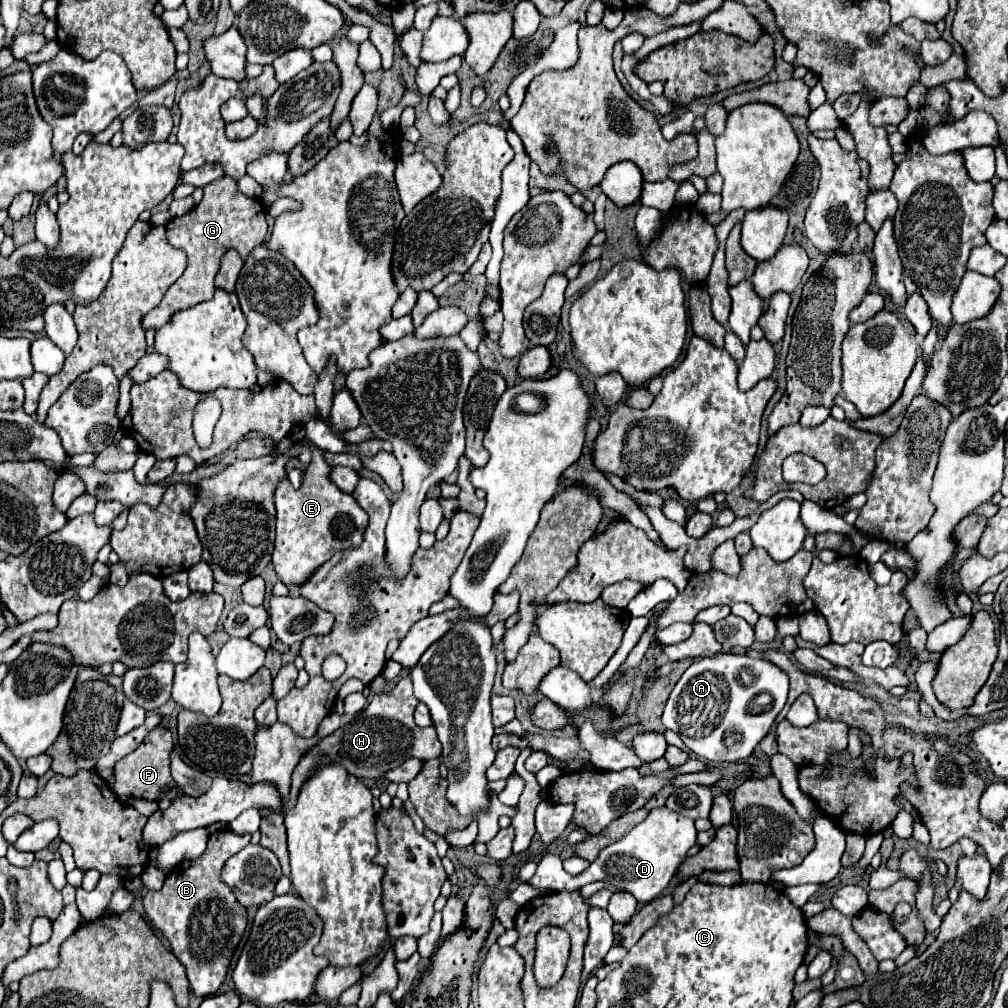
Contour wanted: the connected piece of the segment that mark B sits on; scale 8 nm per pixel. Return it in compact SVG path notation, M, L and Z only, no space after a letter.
M232 830L214 832L204 856L198 860L184 860L172 870L170 876L166 876L162 890L150 890L144 896L144 910L148 920L158 932L162 932L162 936L170 942L172 952L186 966L190 990L198 998L216 994L224 984L234 950L240 944L248 924L246 908L238 904L234 890L228 884L222 884L220 874L226 860L248 846L250 838L250 834L240 836Z

